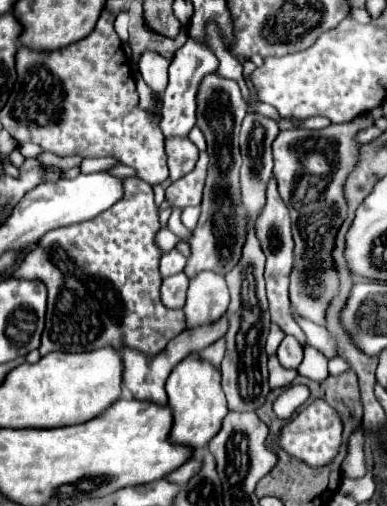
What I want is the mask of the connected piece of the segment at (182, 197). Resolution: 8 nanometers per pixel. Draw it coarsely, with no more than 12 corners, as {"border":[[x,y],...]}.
{"border":[[210,156],[166,189],[172,207],[200,205]]}

